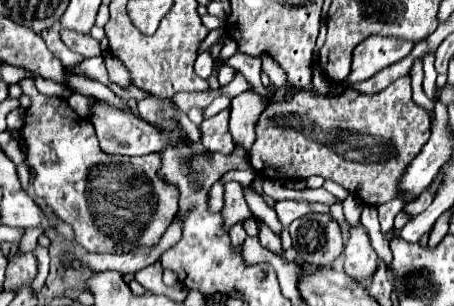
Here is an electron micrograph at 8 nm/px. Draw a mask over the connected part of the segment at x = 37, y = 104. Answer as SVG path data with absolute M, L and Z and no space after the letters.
M24 78L18 84L30 98L30 108L26 110L20 134L26 142L26 164L32 172L34 190L62 222L72 226L76 242L86 252L94 254L126 254L136 246L156 244L178 212L178 190L172 184L166 184L162 176L158 176L160 152L138 156L136 160L110 156L98 146L94 124L90 124L88 118L80 118L64 98L50 98L40 94L34 86L34 78Z

